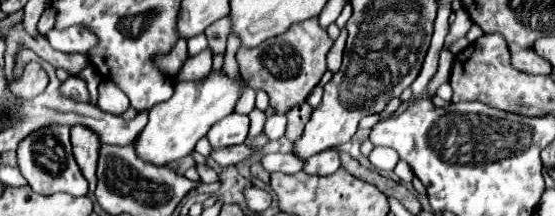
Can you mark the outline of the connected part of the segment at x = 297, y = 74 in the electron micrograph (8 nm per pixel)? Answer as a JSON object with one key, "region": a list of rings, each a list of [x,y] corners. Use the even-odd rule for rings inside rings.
{"region":[[[309,18],[305,22],[293,24],[285,34],[269,38],[255,48],[239,48],[237,64],[249,86],[253,90],[265,90],[271,98],[271,106],[279,114],[285,114],[289,108],[293,108],[293,104],[305,102],[311,90],[319,84],[321,76],[327,70],[325,56],[331,46],[333,42],[329,40],[327,32],[317,24],[317,18]]]}

